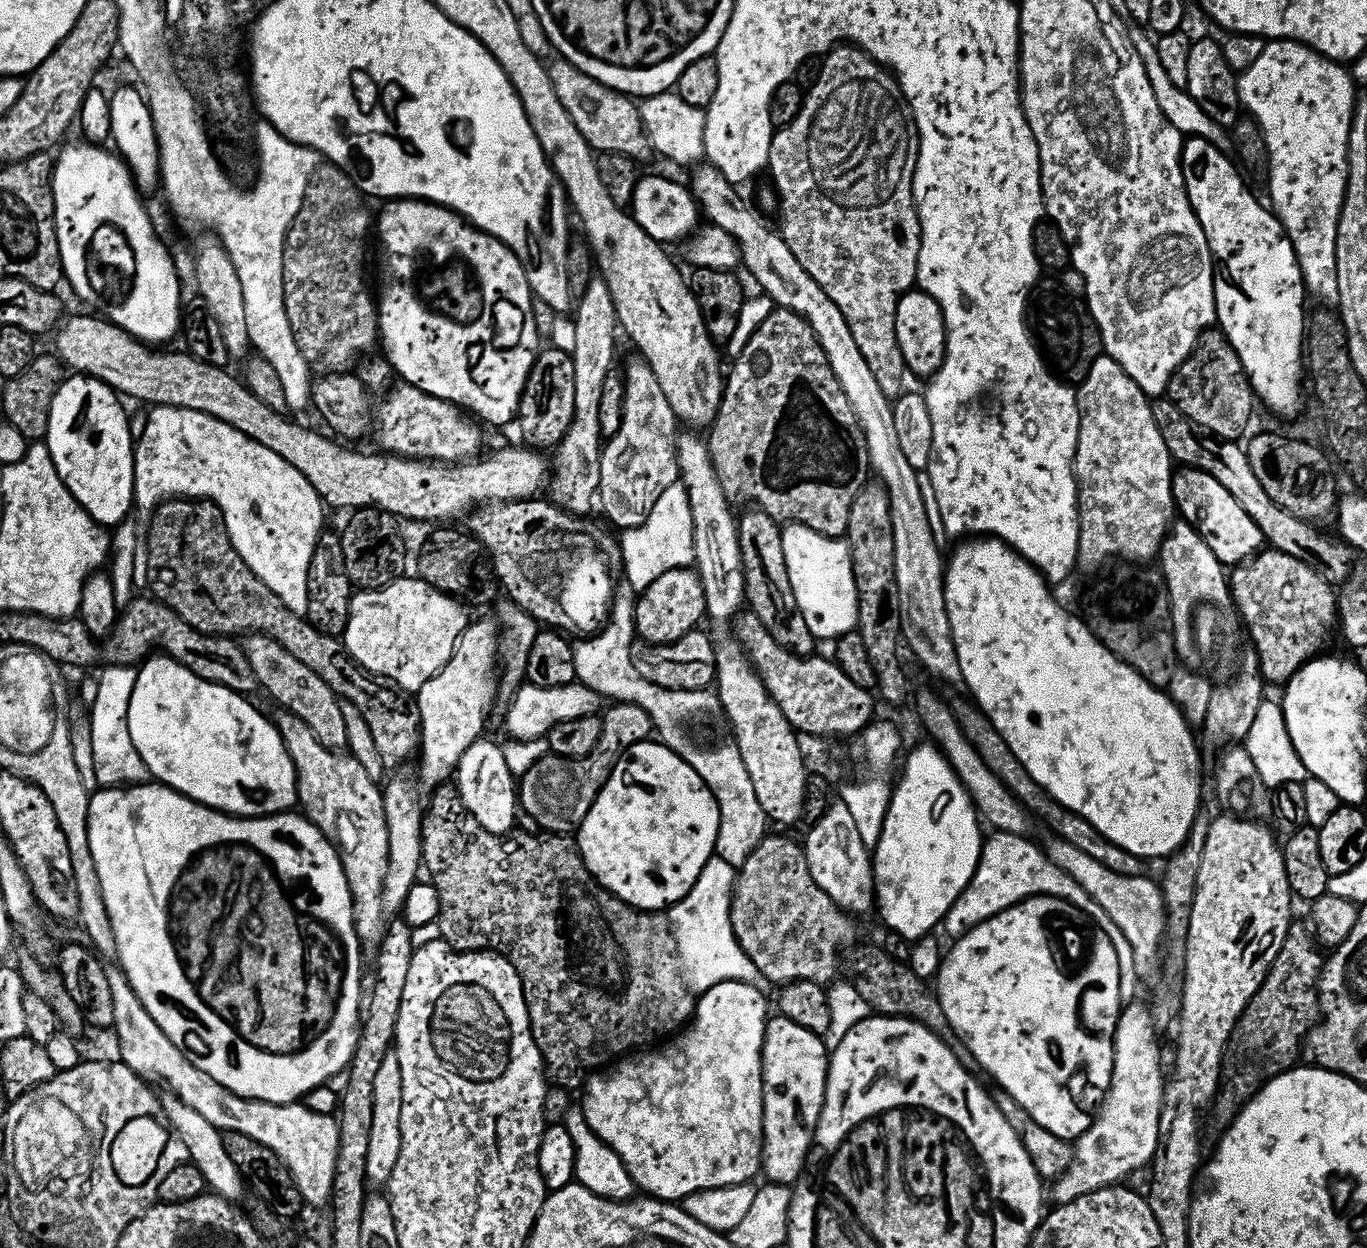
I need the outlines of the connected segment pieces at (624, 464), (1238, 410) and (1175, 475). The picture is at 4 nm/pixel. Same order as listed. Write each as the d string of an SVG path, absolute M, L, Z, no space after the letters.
M636 358L636 361L628 369L623 369L622 375L624 378L624 413L622 414L622 422L618 426L618 430L614 435L607 437L600 454L600 491L598 493L598 504L604 507L604 512L608 515L609 522L617 524L617 529L620 530L637 528L642 522L646 522L646 518L650 514L654 502L658 502L658 494L662 494L662 490L666 490L666 486L675 484L678 480L678 469L676 467L676 441L678 439L678 432L672 429L672 423L676 424L678 419L670 406L670 402L667 401L666 395L663 394L662 388L658 384L658 378L655 377L654 370L643 359Z
M1214 326L1205 327L1200 332L1192 352L1176 368L1175 374L1171 376L1166 394L1178 406L1182 414L1188 416L1188 420L1202 426L1212 435L1223 440L1237 441L1241 439L1240 436L1245 432L1250 422L1252 410L1254 406L1256 407L1256 398L1248 381L1248 376L1244 372L1241 359L1238 358L1237 352L1230 346L1229 340L1224 336L1223 332Z
M1181 467L1172 473L1171 499L1175 511L1179 513L1185 522L1192 524L1194 530L1214 550L1214 554L1219 558L1221 564L1225 566L1235 566L1261 551L1265 543L1264 536L1260 533L1260 527L1238 506L1238 501L1234 499L1234 494L1218 482L1210 474L1206 474L1201 468Z

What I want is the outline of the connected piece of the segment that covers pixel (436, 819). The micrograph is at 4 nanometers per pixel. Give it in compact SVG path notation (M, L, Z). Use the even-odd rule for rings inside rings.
M441 783L431 794L433 796L427 797L426 807L423 809L421 854L423 867L425 869L428 867L427 879L436 888L437 902L440 904L439 935L458 952L491 950L497 956L505 956L512 963L522 982L524 1001L528 1007L528 1025L532 1027L532 1037L536 1040L540 1059L544 1062L544 1070L551 1083L553 1080L560 1088L579 1089L593 1072L611 1065L617 1058L633 1050L647 1049L671 1037L691 1021L694 1015L694 993L685 977L684 966L680 963L676 935L673 934L672 926L663 911L633 908L631 904L619 900L613 892L606 891L590 874L590 870L584 864L580 847L576 845L571 835L543 830L532 831L533 833L512 830L505 835L491 833L467 811L457 789L451 783Z

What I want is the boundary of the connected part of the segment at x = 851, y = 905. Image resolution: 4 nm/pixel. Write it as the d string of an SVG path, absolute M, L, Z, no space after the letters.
M840 798L831 801L827 811L808 830L805 840L802 840L802 847L814 882L822 887L826 894L830 894L831 900L835 904L847 912L857 914L856 912L862 912L872 906L874 902L874 877L872 875L871 857L868 849L861 842L858 828L856 828L856 823L848 806Z

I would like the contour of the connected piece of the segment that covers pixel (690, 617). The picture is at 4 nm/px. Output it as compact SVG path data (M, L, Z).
M675 568L660 574L636 599L634 626L637 635L645 643L672 643L682 634L693 631L695 624L705 615L705 594L700 577L687 568Z

